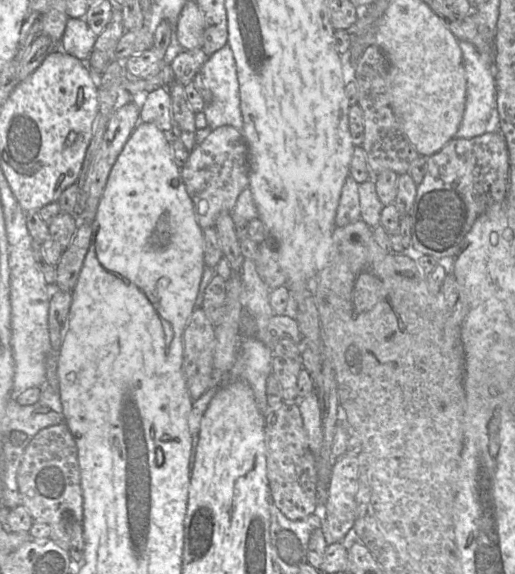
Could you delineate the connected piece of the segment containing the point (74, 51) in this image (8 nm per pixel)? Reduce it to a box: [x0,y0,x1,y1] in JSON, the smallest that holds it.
[59,18,96,62]

